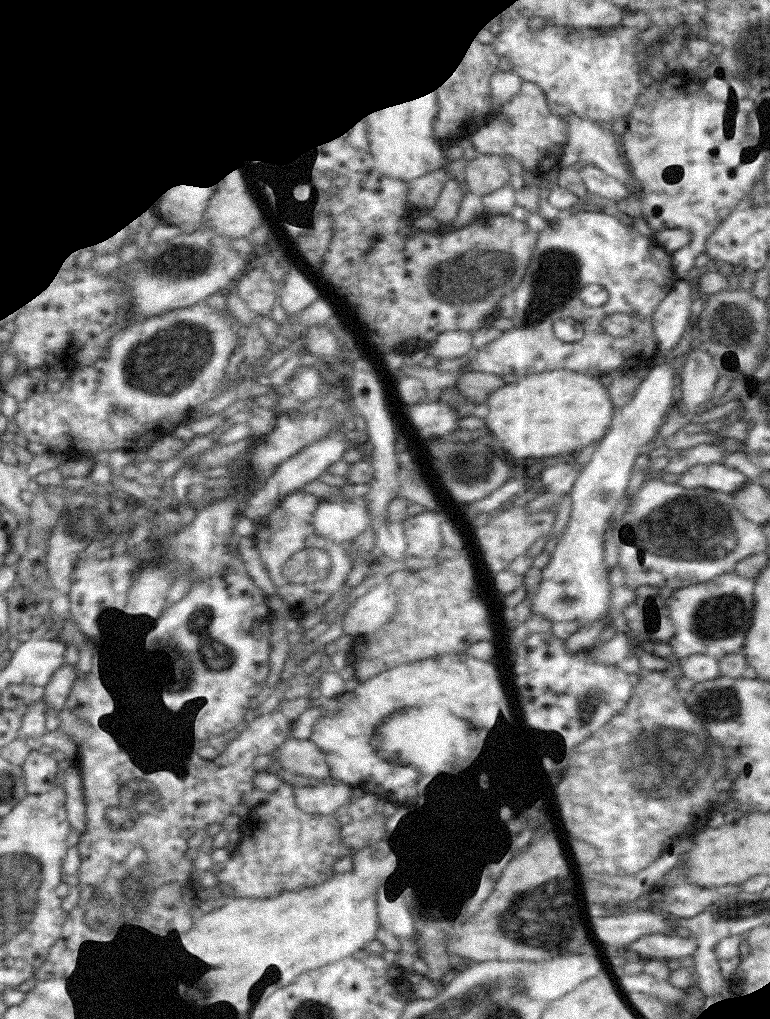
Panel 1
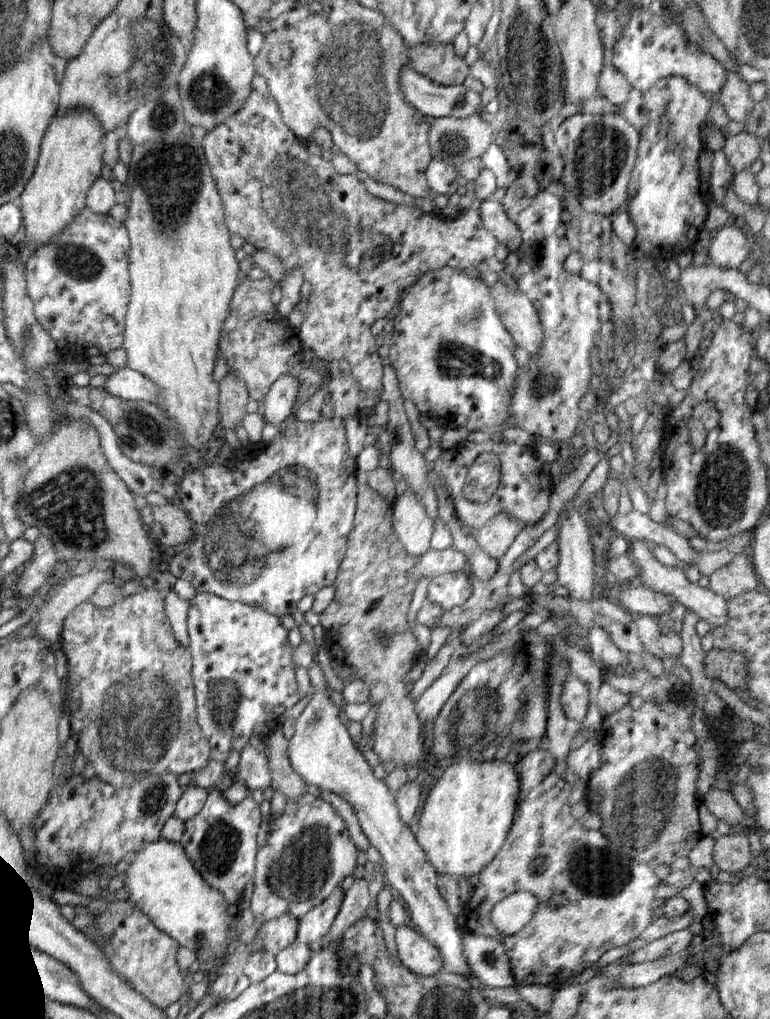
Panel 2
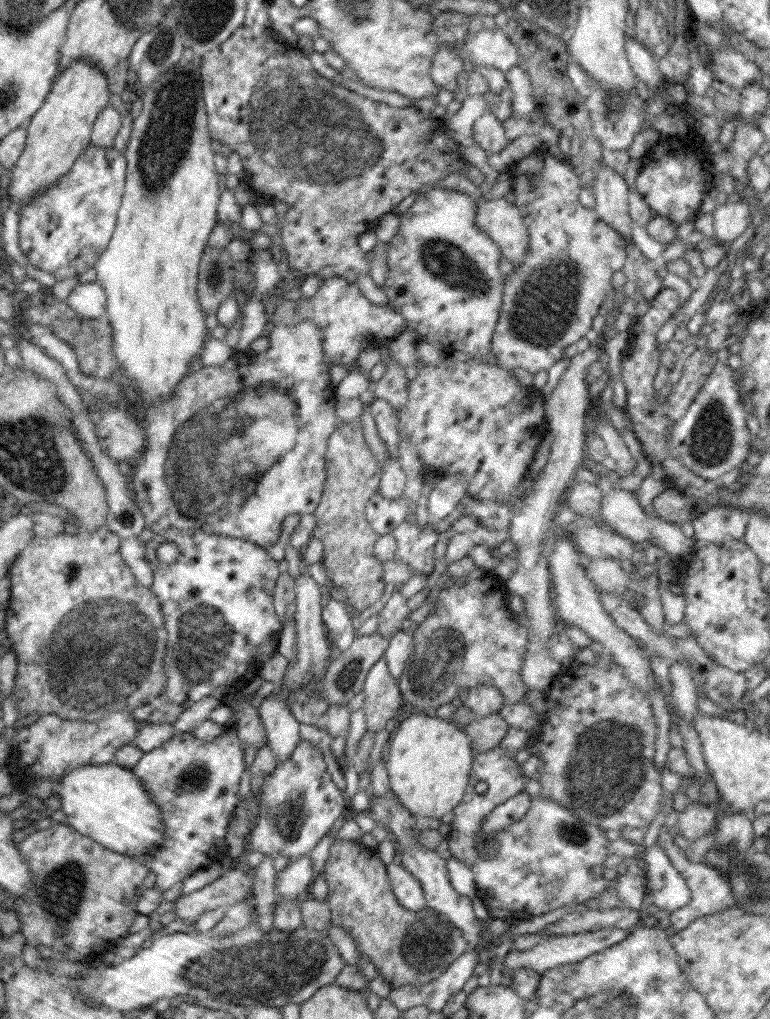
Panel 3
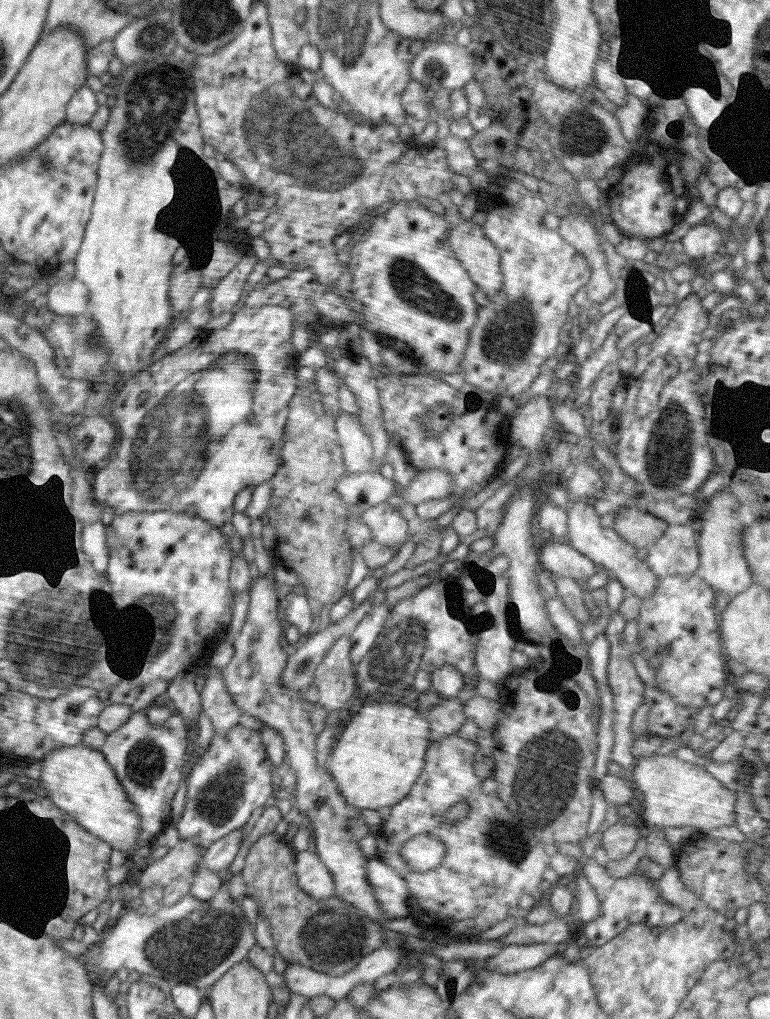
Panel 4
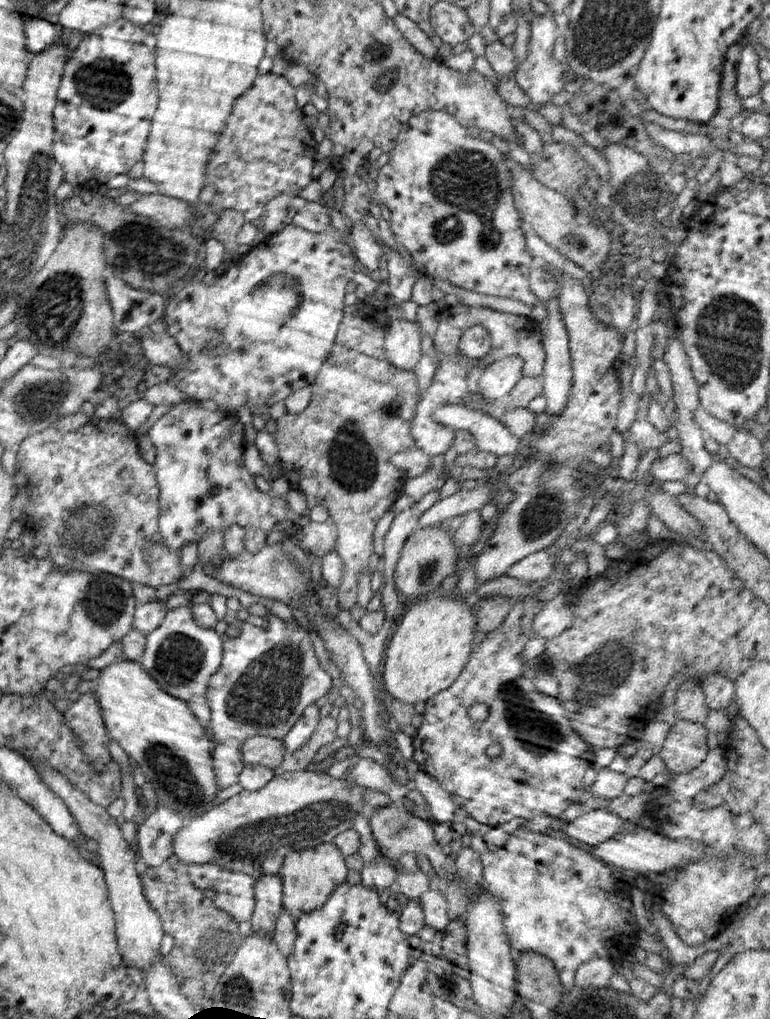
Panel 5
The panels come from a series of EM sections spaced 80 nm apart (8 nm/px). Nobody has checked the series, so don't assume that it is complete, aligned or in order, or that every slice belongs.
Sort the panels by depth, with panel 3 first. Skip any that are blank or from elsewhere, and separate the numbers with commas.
3, 4, 2, 1, 5

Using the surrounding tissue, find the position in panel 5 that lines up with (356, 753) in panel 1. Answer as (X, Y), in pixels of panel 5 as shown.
(295, 256)

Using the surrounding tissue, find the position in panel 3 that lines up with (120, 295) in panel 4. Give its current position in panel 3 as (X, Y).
(144, 303)

